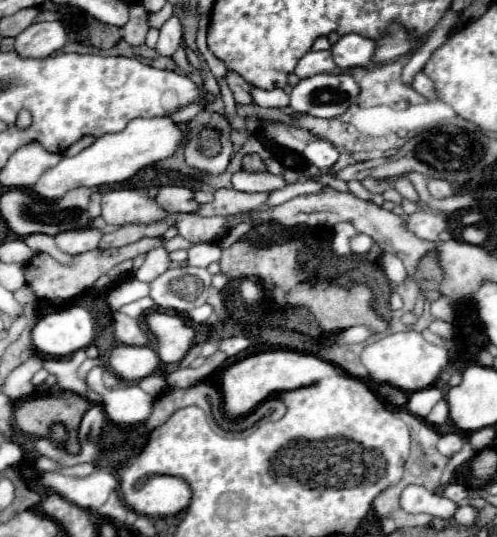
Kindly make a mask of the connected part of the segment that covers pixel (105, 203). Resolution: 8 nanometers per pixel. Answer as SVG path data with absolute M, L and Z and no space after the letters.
M143 188L109 190L101 196L103 218L113 226L159 224L167 220L167 210L157 204Z

